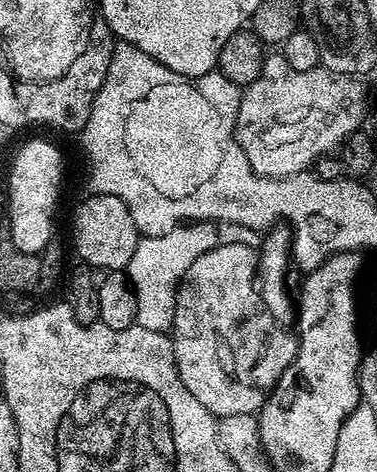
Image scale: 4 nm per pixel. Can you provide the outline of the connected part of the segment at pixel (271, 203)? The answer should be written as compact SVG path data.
M116 41L115 48L111 52L107 75L93 100L89 120L83 125L81 131L83 150L87 153L88 164L91 165L91 179L87 182L88 191L91 194L117 196L117 200L121 200L129 208L129 212L133 216L133 224L137 224L140 235L144 238L161 236L175 226L189 222L218 223L228 221L243 224L246 228L260 232L266 231L276 223L284 222L291 227L291 233L294 234L294 265L299 265L303 272L316 270L318 266L325 264L325 260L329 260L335 254L355 252L355 242L351 242L351 218L343 218L343 214L339 214L339 206L335 206L335 202L331 202L331 198L327 198L327 194L315 194L315 186L311 186L311 190L307 190L307 186L303 186L303 178L298 178L296 174L295 182L284 182L282 178L260 178L257 172L253 172L249 160L245 160L245 152L241 152L241 148L235 139L235 121L237 120L240 93L241 87L230 82L224 74L212 72L202 74L199 78L186 78L169 68L165 68L165 64L153 60L153 56L141 52L141 48L133 48L133 44L128 42Z

